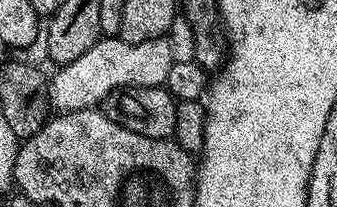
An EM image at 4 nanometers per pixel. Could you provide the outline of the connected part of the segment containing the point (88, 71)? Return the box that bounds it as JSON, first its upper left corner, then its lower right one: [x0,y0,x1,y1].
[49,37,174,110]

